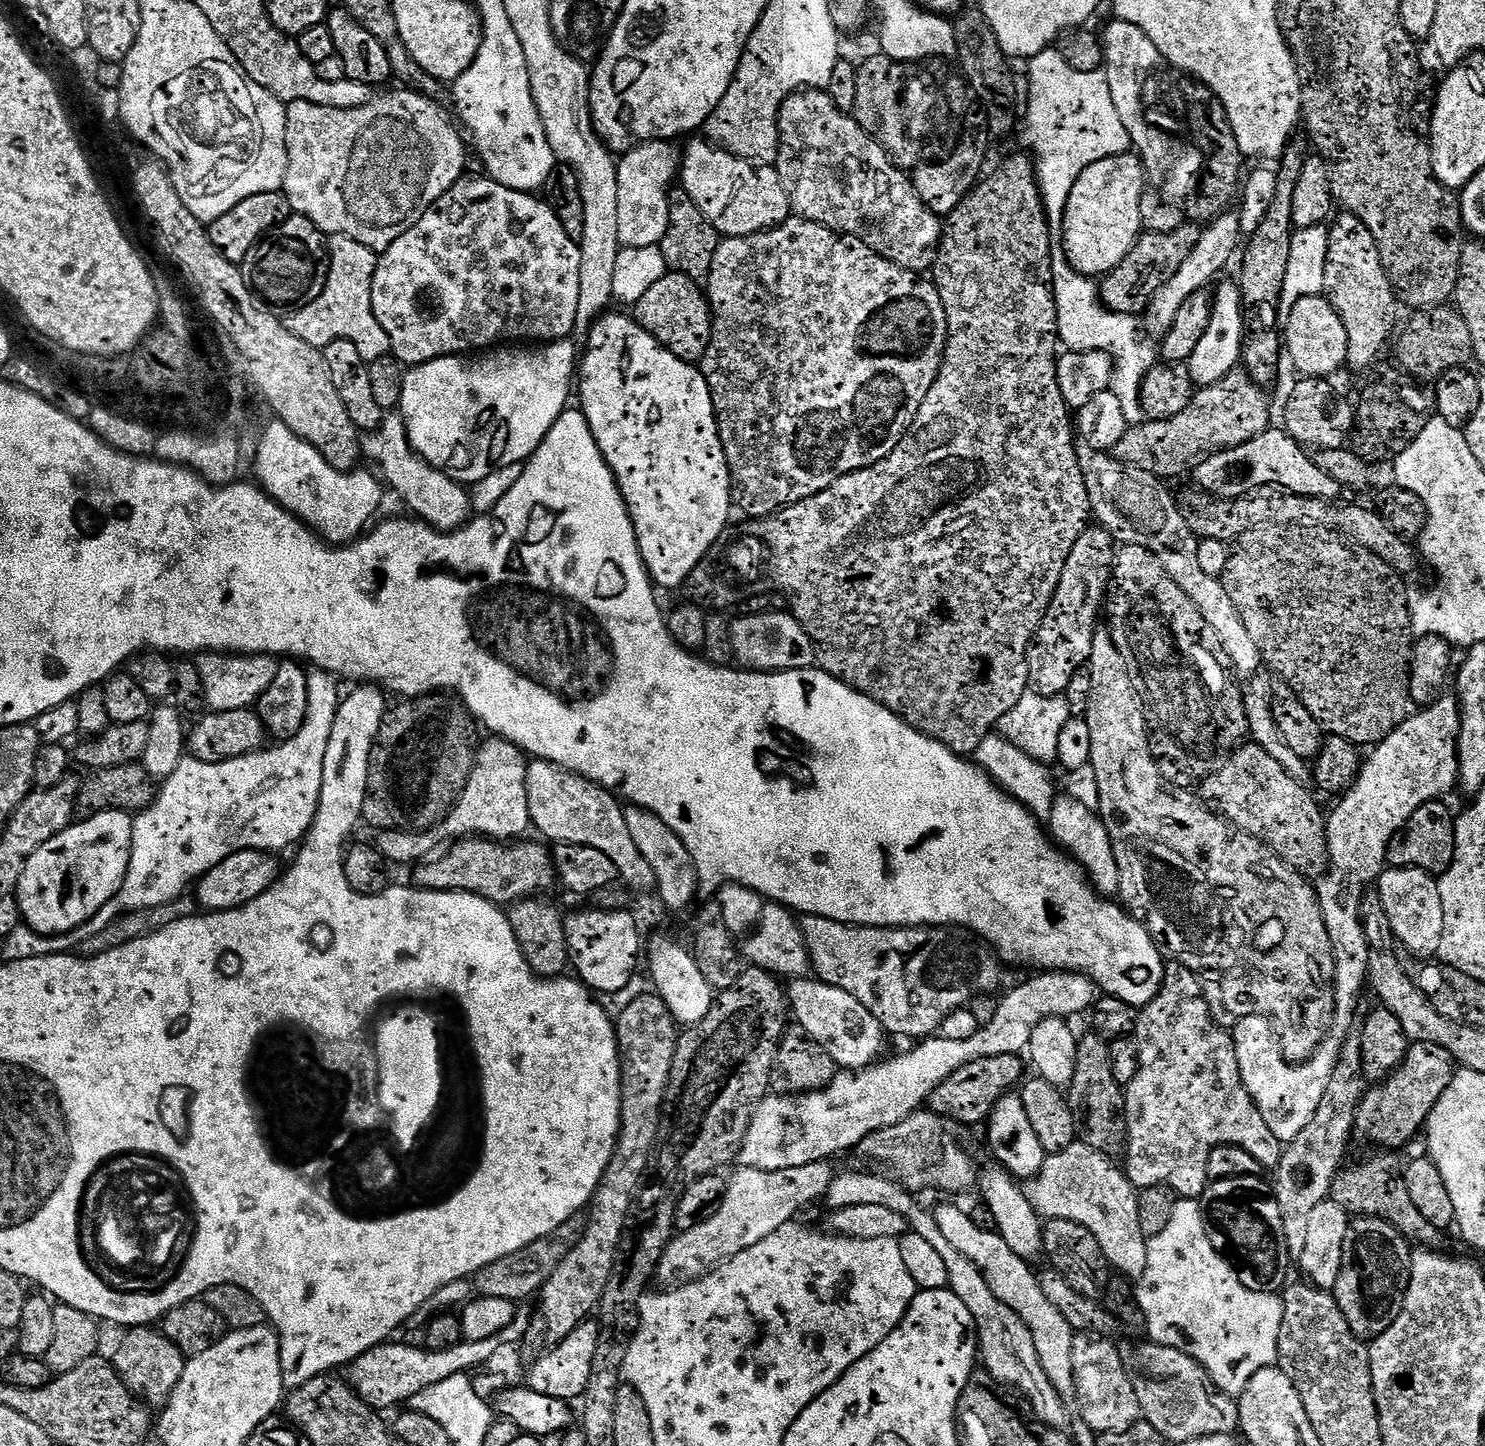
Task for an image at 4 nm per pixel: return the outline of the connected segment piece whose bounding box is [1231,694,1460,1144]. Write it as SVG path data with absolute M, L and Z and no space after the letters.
M1441 695L1435 702L1421 707L1417 714L1409 715L1402 721L1382 743L1375 745L1372 752L1367 753L1366 759L1361 763L1360 772L1356 776L1352 787L1339 797L1336 809L1332 816L1326 820L1326 835L1328 838L1328 870L1319 877L1315 885L1316 901L1320 904L1322 918L1326 924L1326 930L1330 934L1332 953L1335 960L1335 978L1333 988L1335 990L1336 1008L1333 1012L1332 1022L1329 1025L1327 1035L1319 1044L1318 1050L1312 1057L1303 1062L1293 1064L1284 1056L1281 1050L1280 1038L1269 1018L1264 1016L1239 1017L1231 1029L1232 1041L1235 1046L1239 1064L1239 1076L1243 1085L1246 1086L1259 1113L1266 1121L1270 1132L1282 1143L1293 1141L1306 1128L1307 1123L1314 1118L1322 1097L1326 1094L1327 1083L1341 1058L1341 1050L1348 1033L1353 1031L1358 1008L1358 996L1362 988L1367 985L1369 950L1368 940L1364 937L1364 921L1362 919L1362 905L1366 895L1368 883L1379 881L1380 873L1385 871L1388 859L1388 847L1396 833L1407 824L1410 817L1422 806L1426 806L1432 800L1444 798L1451 788L1457 787L1460 778L1460 767L1456 757L1456 743L1460 737L1460 706L1455 695Z

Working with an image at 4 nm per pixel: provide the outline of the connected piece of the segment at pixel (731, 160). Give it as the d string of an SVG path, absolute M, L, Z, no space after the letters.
M704 138L694 141L688 149L683 149L678 184L694 202L694 206L698 206L698 210L702 210L704 217L716 227L716 231L725 237L749 236L755 232L766 232L769 228L783 224L790 216L788 195L783 182L780 181L780 175L771 163L761 163L757 166L747 159L737 159L730 152Z

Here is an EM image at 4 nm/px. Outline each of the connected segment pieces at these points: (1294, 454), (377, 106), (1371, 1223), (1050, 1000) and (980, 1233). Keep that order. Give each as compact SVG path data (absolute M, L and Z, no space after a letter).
M1276 426L1269 427L1268 431L1258 434L1242 446L1205 456L1196 465L1194 475L1195 487L1199 491L1222 500L1237 500L1239 496L1253 492L1256 488L1269 486L1284 488L1299 496L1330 501L1335 501L1336 495L1341 495L1342 492L1340 484L1327 474L1322 474L1322 470L1318 470L1315 459L1297 444L1296 439Z
M415 90L402 91L406 92L388 92L385 96L373 95L368 104L358 106L356 109L334 109L330 106L314 105L310 101L294 101L287 105L288 165L282 191L288 197L295 215L310 218L310 222L314 222L314 226L318 226L320 231L325 234L349 236L362 242L362 246L373 250L383 250L389 248L394 242L398 242L398 238L402 238L402 234L406 234L406 230L410 230L410 226L414 226L418 222L418 218L422 218L422 214L426 214L426 210L430 210L430 206L434 206L434 202L438 202L438 198L442 198L442 194L446 194L446 190L450 190L459 182L466 172L464 169L465 137L462 135L461 129L459 127L456 129L452 125L452 120L444 113L443 106L435 104L437 101L433 97L425 96Z
M1385 1220L1351 1221L1342 1246L1342 1270L1338 1270L1334 1295L1350 1330L1359 1340L1371 1342L1381 1336L1402 1310L1404 1291L1408 1288L1408 1263L1413 1254L1408 1238Z
M1045 971L1036 974L1033 980L1020 984L1009 990L1005 996L999 997L999 1004L994 1018L986 1024L969 1031L969 1038L961 1041L948 1041L943 1038L924 1038L917 1048L909 1050L905 1056L896 1056L893 1060L885 1059L869 1065L863 1070L840 1070L832 1083L817 1092L806 1092L795 1096L769 1094L756 1108L752 1115L752 1125L738 1157L741 1168L757 1168L762 1171L786 1170L787 1167L807 1166L820 1161L831 1161L839 1152L859 1149L860 1144L870 1134L882 1130L886 1126L894 1126L902 1122L911 1112L917 1111L920 1104L929 1099L932 1091L950 1074L962 1070L970 1062L978 1062L978 1058L998 1058L998 1054L1015 1056L1023 1053L1032 1040L1034 1030L1043 1020L1053 1018L1069 1018L1079 1012L1087 1013L1098 999L1096 983L1089 976L1080 972Z
M940 1204L934 1208L934 1215L938 1222L938 1230L942 1230L944 1237L958 1249L961 1254L966 1254L974 1266L984 1274L990 1290L998 1294L1022 1322L1030 1330L1030 1338L1034 1338L1034 1350L1038 1350L1038 1362L1042 1362L1042 1370L1046 1370L1046 1378L1050 1378L1050 1386L1058 1390L1058 1394L1066 1402L1076 1400L1076 1379L1074 1378L1074 1348L1072 1342L1074 1331L1043 1294L1040 1285L1040 1277L1036 1272L1032 1273L1033 1265L1023 1260L1000 1236L999 1232L982 1230L974 1226L969 1213L962 1210L956 1204Z

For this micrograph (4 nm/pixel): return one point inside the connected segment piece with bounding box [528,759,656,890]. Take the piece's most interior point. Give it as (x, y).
(567, 809)

